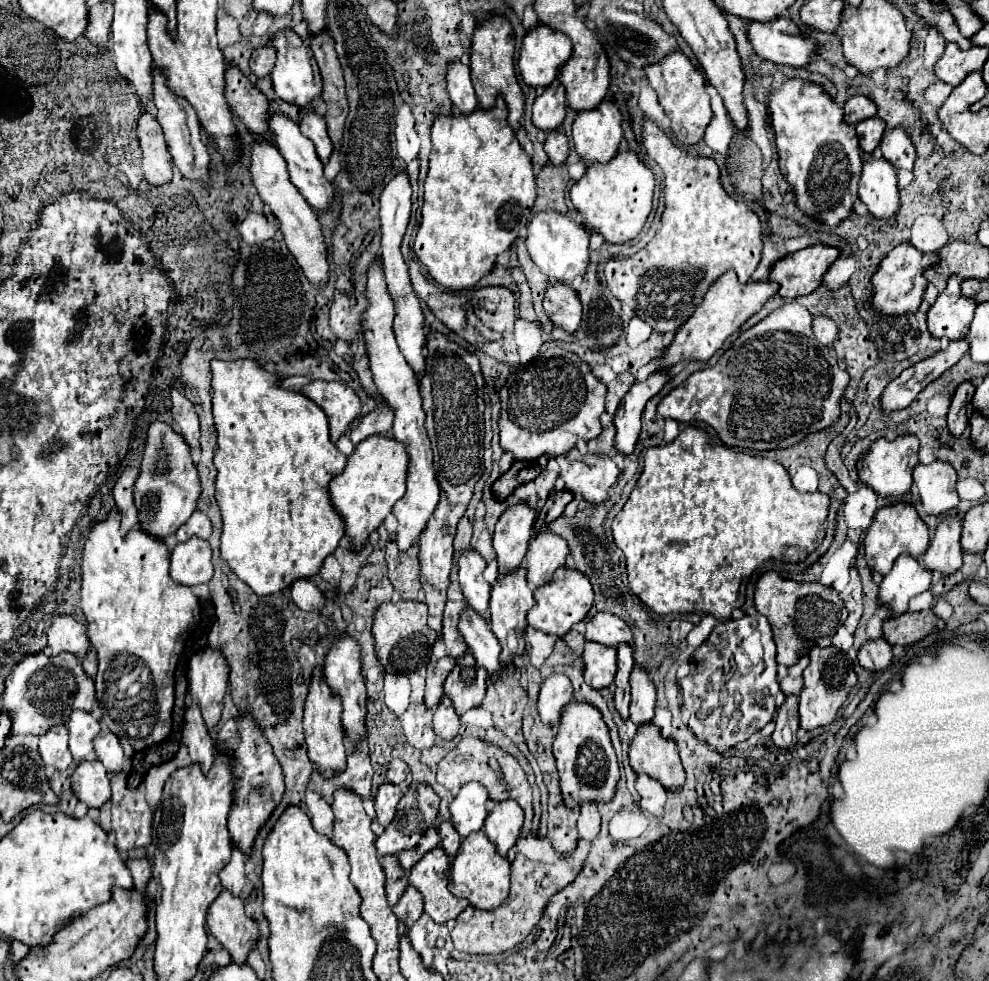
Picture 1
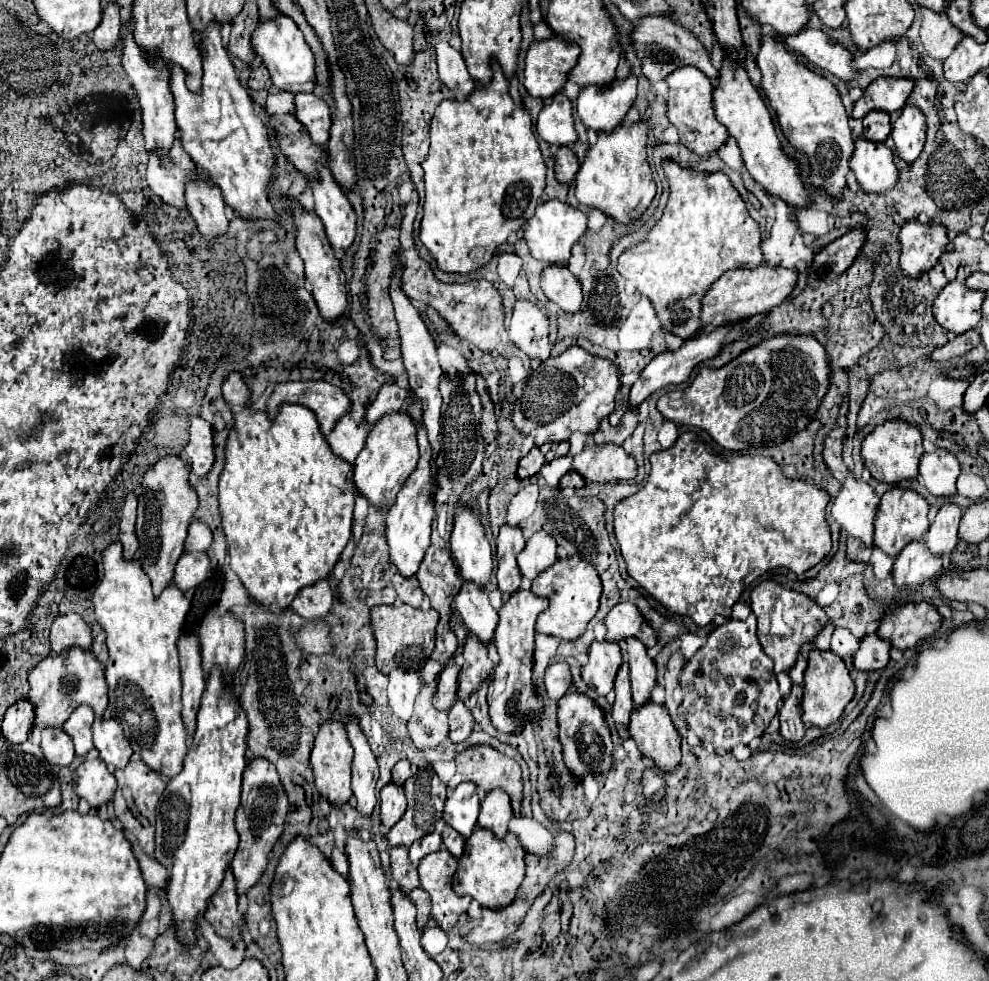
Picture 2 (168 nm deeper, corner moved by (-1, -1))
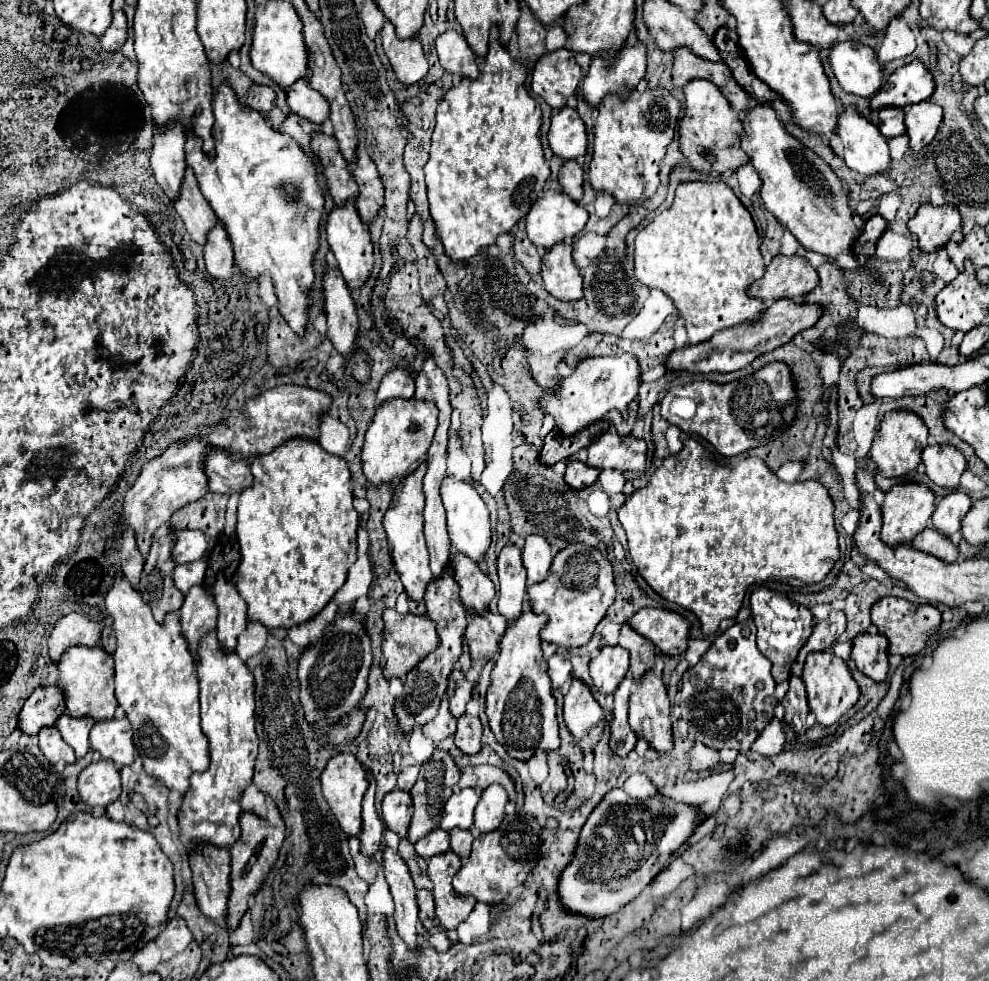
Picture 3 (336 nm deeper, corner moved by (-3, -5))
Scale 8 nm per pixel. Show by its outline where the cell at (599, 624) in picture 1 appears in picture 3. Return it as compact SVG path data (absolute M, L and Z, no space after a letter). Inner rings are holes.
M641 609L627 621L637 633L651 639L663 655L683 655L689 641L689 623L667 609Z

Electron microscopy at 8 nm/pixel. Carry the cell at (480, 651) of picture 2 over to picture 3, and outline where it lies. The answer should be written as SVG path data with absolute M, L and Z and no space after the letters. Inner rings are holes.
M469 613L471 615L471 621L467 625L467 633L465 633L465 639L469 643L469 649L471 649L471 657L477 659L479 655L491 655L495 649L497 649L497 641L499 641L499 635L491 629L489 621L479 615L479 613Z

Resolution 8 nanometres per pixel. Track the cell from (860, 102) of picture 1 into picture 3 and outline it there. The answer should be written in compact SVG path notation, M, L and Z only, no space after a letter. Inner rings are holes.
M911 61L899 67L885 87L879 89L875 97L871 97L871 107L905 107L925 101L935 91L935 81L931 71L921 61Z

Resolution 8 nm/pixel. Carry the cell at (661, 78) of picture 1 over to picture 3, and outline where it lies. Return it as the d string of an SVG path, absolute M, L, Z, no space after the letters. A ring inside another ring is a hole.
M705 79L691 81L685 89L685 117L679 127L679 145L681 151L693 171L701 171L705 175L725 175L731 173L745 163L749 163L747 153L741 149L743 123L737 113L731 111L729 101L723 97L717 85Z

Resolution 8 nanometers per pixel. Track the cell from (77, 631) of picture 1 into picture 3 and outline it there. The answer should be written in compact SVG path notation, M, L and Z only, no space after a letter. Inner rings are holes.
M69 613L61 617L49 637L49 657L57 663L61 655L73 645L97 645L101 627L83 613Z

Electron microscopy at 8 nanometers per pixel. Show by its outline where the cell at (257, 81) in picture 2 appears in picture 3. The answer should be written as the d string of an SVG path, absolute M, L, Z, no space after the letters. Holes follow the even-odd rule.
M253 85L247 93L247 101L245 105L249 109L255 109L259 113L265 113L269 115L271 107L273 107L273 99L275 99L275 93L271 87L265 87L265 85Z

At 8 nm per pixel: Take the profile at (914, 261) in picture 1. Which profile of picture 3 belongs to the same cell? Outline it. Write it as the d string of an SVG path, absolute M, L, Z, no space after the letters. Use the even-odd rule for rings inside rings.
M925 203L909 221L909 231L917 235L919 247L925 253L939 251L955 229L961 229L961 215L953 205L933 207L931 203Z

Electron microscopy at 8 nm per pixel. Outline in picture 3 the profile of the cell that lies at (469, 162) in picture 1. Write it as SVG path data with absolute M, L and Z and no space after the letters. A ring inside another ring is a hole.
M497 25L491 29L489 53L485 65L475 81L467 77L453 85L437 107L437 125L431 139L431 155L425 165L425 181L429 189L431 215L437 225L437 233L443 241L445 253L451 259L469 259L485 245L493 245L501 233L509 233L511 227L527 215L543 185L549 177L549 165L541 147L541 107L527 93L527 61L513 59L507 47L499 41Z

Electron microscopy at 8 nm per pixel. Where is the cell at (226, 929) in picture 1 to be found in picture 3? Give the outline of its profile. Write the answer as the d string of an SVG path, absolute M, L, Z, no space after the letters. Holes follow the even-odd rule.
M207 845L203 853L191 853L189 867L193 871L193 887L199 909L209 919L221 923L227 913L227 897L231 891L229 851Z

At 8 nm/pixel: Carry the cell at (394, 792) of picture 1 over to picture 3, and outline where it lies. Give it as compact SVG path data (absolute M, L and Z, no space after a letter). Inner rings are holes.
M393 789L383 799L383 821L385 825L395 831L401 839L407 835L409 821L413 817L413 801L407 791Z

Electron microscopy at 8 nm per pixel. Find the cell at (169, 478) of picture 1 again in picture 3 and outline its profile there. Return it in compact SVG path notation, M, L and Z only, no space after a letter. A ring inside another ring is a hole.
M171 533L153 543L141 573L141 583L137 585L143 601L153 609L153 617L161 625L167 613L179 611L183 605L183 593L173 585L175 563L171 559L171 547Z

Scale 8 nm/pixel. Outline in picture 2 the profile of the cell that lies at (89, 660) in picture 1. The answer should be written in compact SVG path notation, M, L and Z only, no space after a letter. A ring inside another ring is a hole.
M97 623L91 627L91 631L93 631L93 645L91 645L91 651L93 651L93 655L97 657L97 661L105 665L105 661L107 661L107 645L105 645L105 633L103 633L103 629L101 629Z

